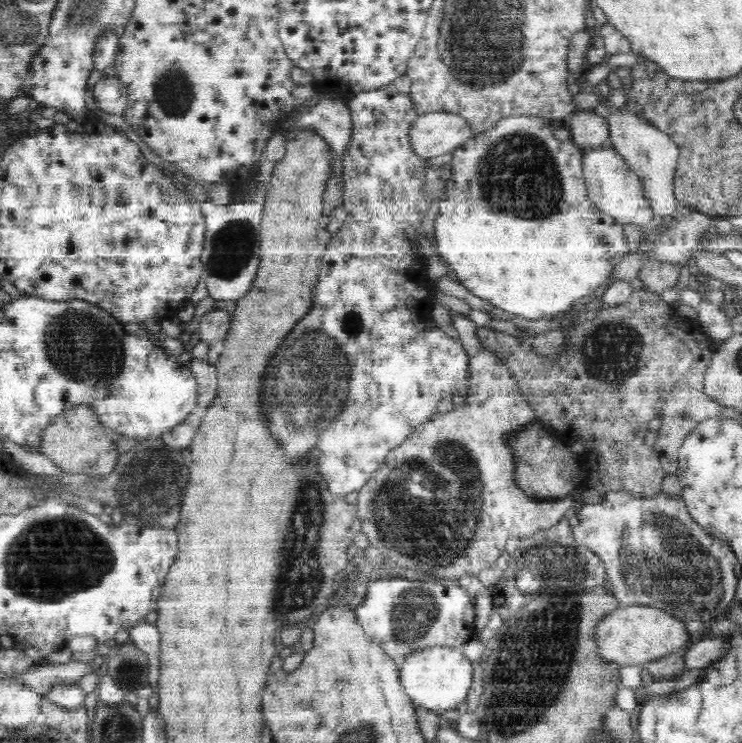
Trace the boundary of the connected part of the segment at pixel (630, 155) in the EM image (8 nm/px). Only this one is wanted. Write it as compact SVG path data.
M620 111L610 115L608 119L609 144L625 158L630 170L636 173L640 179L655 221L664 224L669 222L676 216L676 204L678 204L673 193L675 189L673 178L676 172L676 161L679 157L678 148L665 132L658 130L636 115Z

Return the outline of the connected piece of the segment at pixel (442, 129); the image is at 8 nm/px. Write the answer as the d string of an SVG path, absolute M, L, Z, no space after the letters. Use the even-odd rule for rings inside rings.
M438 110L418 115L409 139L416 154L428 159L452 154L475 136L464 115Z

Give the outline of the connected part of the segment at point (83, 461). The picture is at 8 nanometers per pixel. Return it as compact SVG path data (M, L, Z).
M92 404L75 405L74 408L60 414L46 429L41 453L48 455L48 458L69 472L94 476L111 474L121 455L115 441L115 433L100 420Z

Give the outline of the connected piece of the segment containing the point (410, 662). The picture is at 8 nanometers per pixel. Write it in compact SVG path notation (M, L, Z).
M430 647L401 660L400 681L414 705L442 713L466 702L474 674L472 664L464 655L463 647Z

